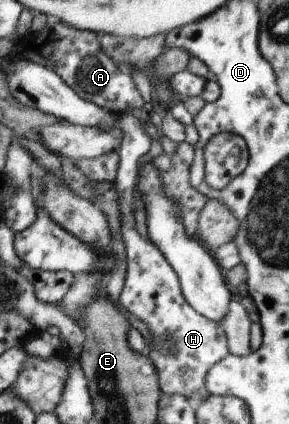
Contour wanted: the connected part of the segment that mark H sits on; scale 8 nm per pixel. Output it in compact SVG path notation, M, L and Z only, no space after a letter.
M131 113L120 117L118 122L118 126L125 131L125 140L118 148L121 153L121 169L114 186L120 207L119 230L126 246L128 264L120 304L152 330L154 348L151 348L149 355L160 370L162 393L183 395L195 408L208 396L208 390L204 386L208 369L229 354L228 342L224 329L219 324L209 321L189 305L182 292L179 274L165 259L161 249L150 238L141 237L135 227L133 192L138 190L135 187L139 172L137 163L149 153L153 145L143 125L145 122L142 118L134 117Z

